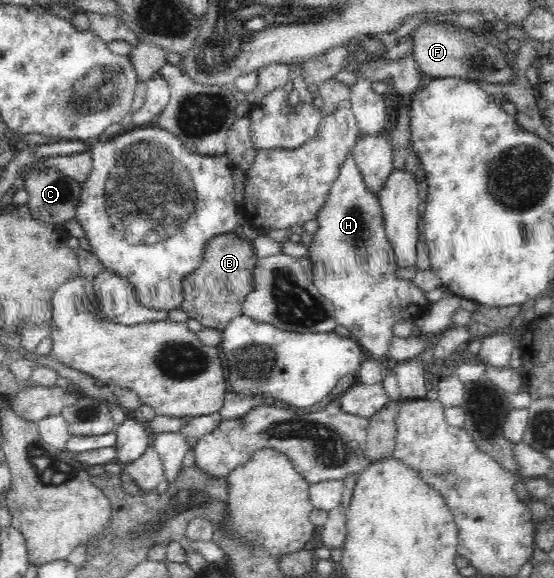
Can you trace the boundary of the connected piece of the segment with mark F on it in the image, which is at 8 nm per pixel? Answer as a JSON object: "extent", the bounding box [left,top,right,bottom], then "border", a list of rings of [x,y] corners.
{"extent":[410,22,518,85],"border":[[[427,22],[415,28],[410,37],[413,39],[413,51],[410,54],[416,59],[418,69],[425,77],[460,77],[480,84],[507,85],[507,81],[513,81],[518,72],[518,69],[513,71],[505,53],[489,43],[482,32],[446,22]]]}

